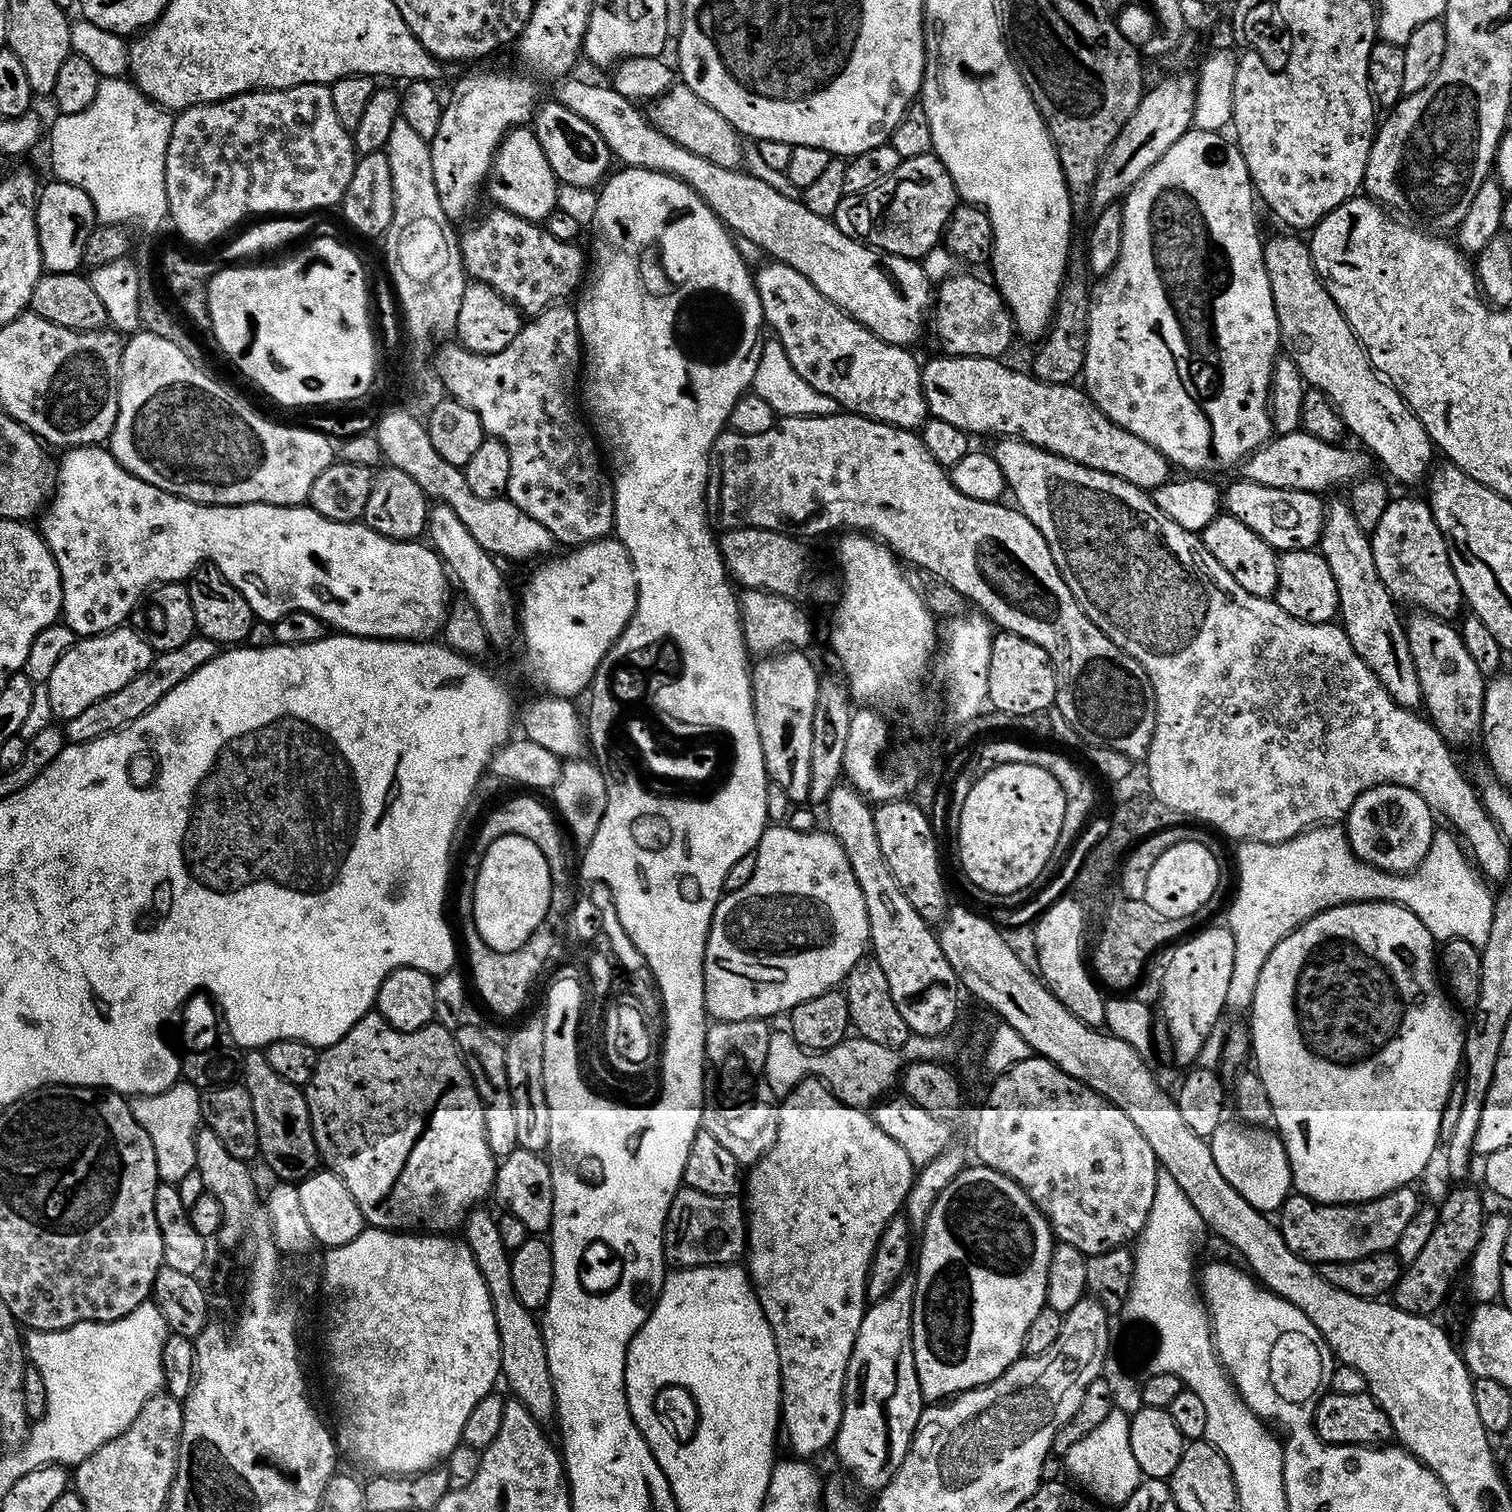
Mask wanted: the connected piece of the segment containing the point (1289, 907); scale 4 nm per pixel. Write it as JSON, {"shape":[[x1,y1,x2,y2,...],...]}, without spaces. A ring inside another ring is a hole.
{"shape":[[1317,826,1293,840,1285,841,1284,844,1241,843,1237,847,1240,849,1236,852,1236,864,1240,867,1240,885,1236,888,1236,897,1232,900,1232,909,1229,910,1226,920,1226,926,1232,932,1236,947,1234,978,1230,982,1228,1008,1251,1009,1258,978,1262,978,1262,970,1270,954,1274,954,1274,950,1291,932,1298,931,1303,924,1321,916,1323,912,1341,908,1344,904,1403,904,1406,900,1424,900,1424,904,1432,904,1432,908,1436,908,1436,916,1440,916,1440,908,1444,908,1444,936,1451,936,1453,940,1465,940,1481,950,1487,949,1491,934,1488,930,1488,920,1494,922,1496,908,1484,908,1484,900,1488,900,1492,892,1468,865,1468,860,1460,849,1461,841,1451,831,1448,832,1437,831,1433,835,1432,849,1411,874,1389,874,1361,860,1348,843,1347,831,1340,826],[1468,900,1480,900,1480,904,1476,903,1476,912,1468,912,1468,916,1472,916,1472,928,1464,928,1464,920,1460,920,1460,928,1456,928,1456,916,1460,916,1460,912,1468,908]]}

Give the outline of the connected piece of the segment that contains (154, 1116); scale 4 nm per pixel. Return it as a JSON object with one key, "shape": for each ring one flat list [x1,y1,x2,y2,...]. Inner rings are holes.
{"shape":[[181,1082,160,1096,145,1096,134,1104,136,1121,150,1134,158,1162,158,1174,165,1185,178,1186,186,1174,196,1171,196,1137,202,1128,202,1092]]}

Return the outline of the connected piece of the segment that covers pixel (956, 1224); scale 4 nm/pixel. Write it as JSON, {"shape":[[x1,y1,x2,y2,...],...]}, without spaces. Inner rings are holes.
{"shape":[[969,1167,961,1172,960,1177,953,1184,946,1186,946,1190,938,1198,934,1210,928,1215,928,1223,922,1228,924,1244,922,1240,922,1247,918,1252,920,1277,916,1280,916,1301,913,1299,910,1304,910,1323,918,1378,924,1399,928,1402,951,1401,966,1392,973,1392,975,1388,985,1388,987,1384,995,1382,998,1377,1006,1375,1012,1369,1013,1364,1025,1355,1024,1343,1028,1338,1028,1331,1034,1326,1036,1319,1046,1311,1048,1302,1048,1279,1052,1270,1052,1256,1055,1255,1058,1247,1052,1225,1047,1216,1041,1212,1040,1207,1024,1193,1024,1187,1021,1184,1014,1183,1013,1180,992,1168,975,1167]]}

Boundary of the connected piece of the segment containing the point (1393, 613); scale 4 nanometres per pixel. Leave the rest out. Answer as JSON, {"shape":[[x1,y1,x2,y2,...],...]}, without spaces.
{"shape":[[1347,499,1327,505,1327,520,1318,548,1334,574,1334,582,1338,582,1339,619,1354,650,1368,663,1384,689,1403,708,1419,709,1424,695,1420,689,1418,670,1414,666,1414,654,1410,654,1408,632,1400,621,1397,601,1393,600,1388,588,1380,580,1369,533,1360,528]]}

